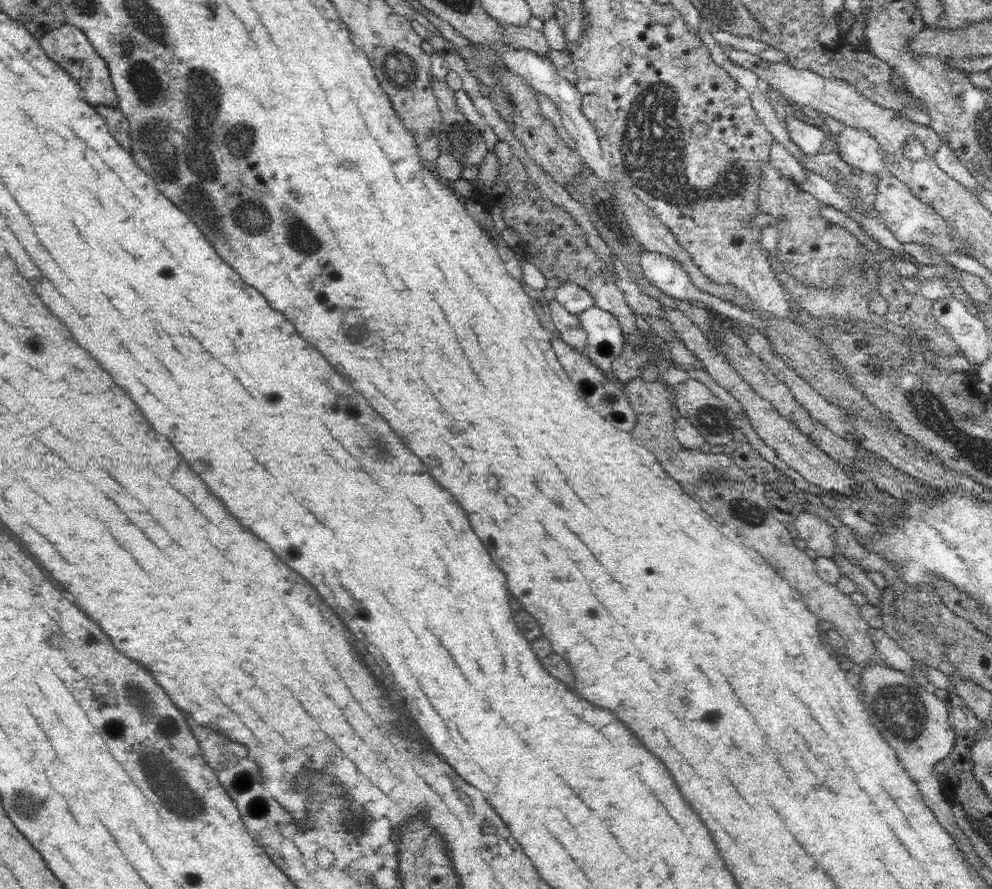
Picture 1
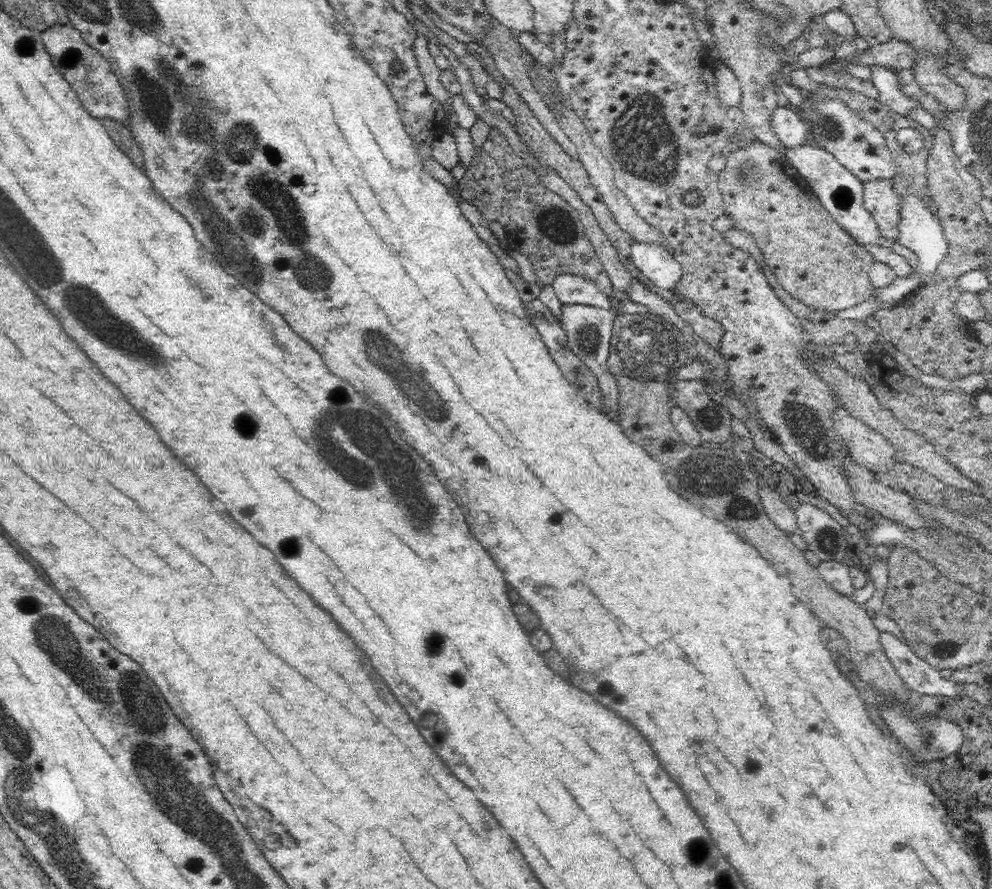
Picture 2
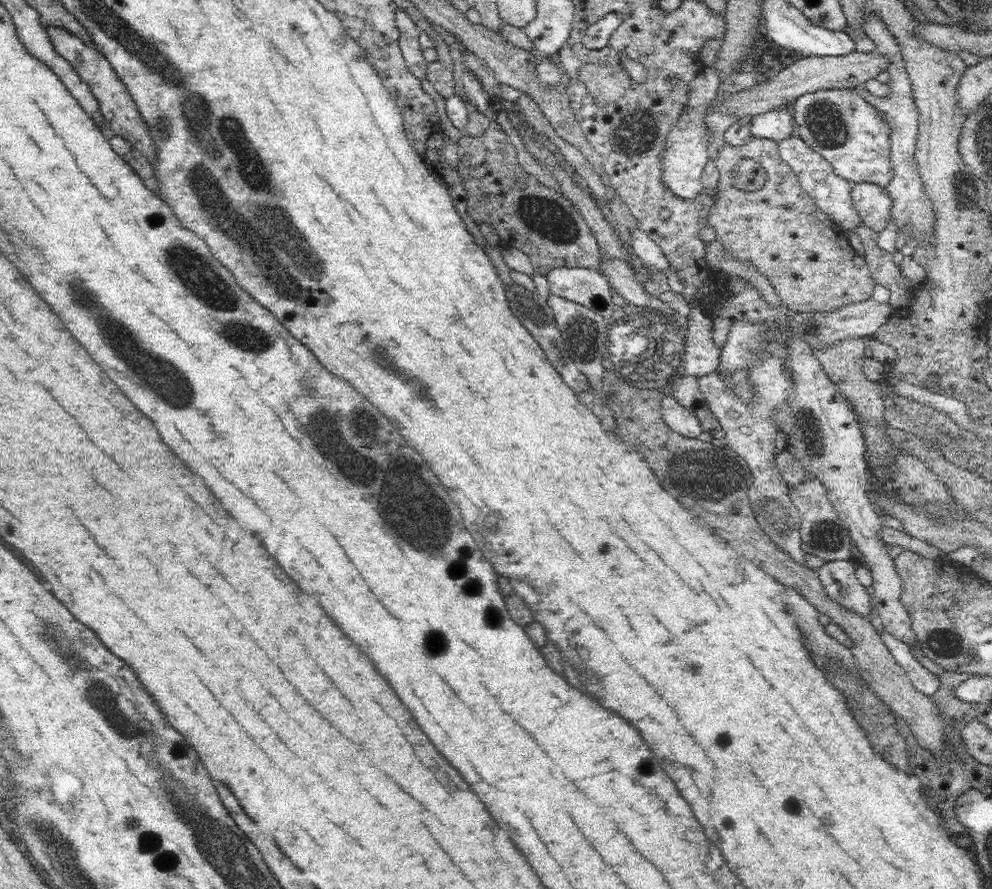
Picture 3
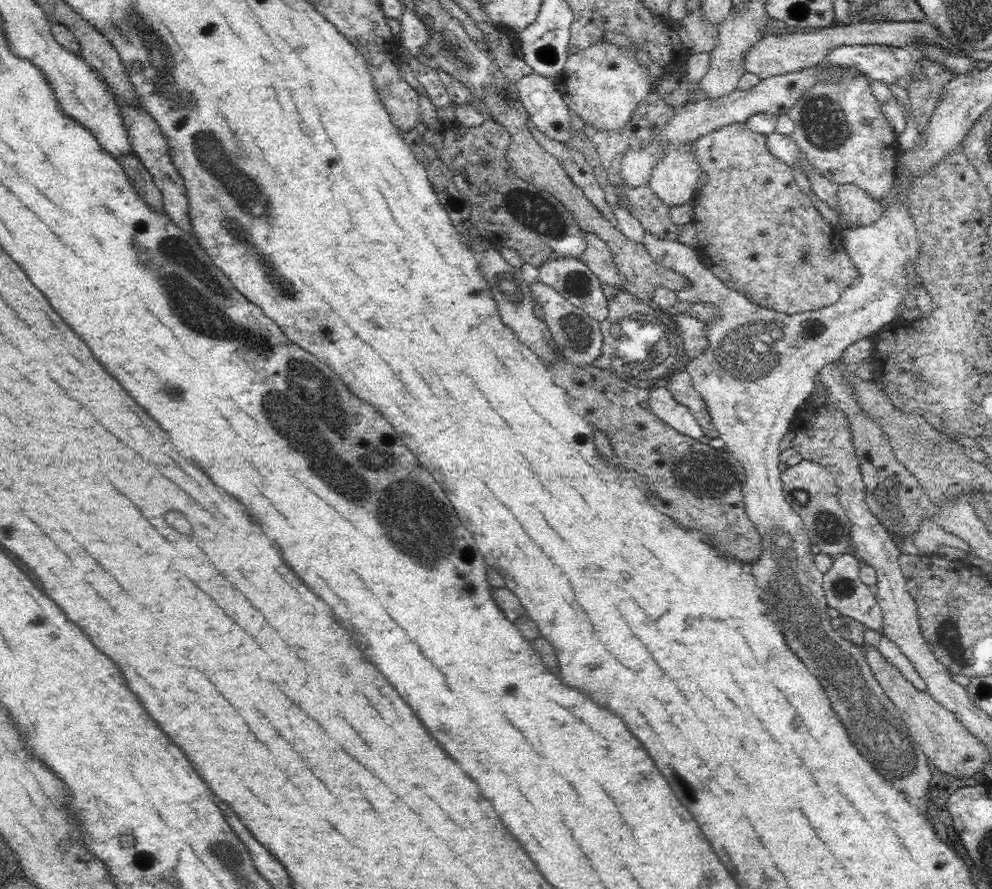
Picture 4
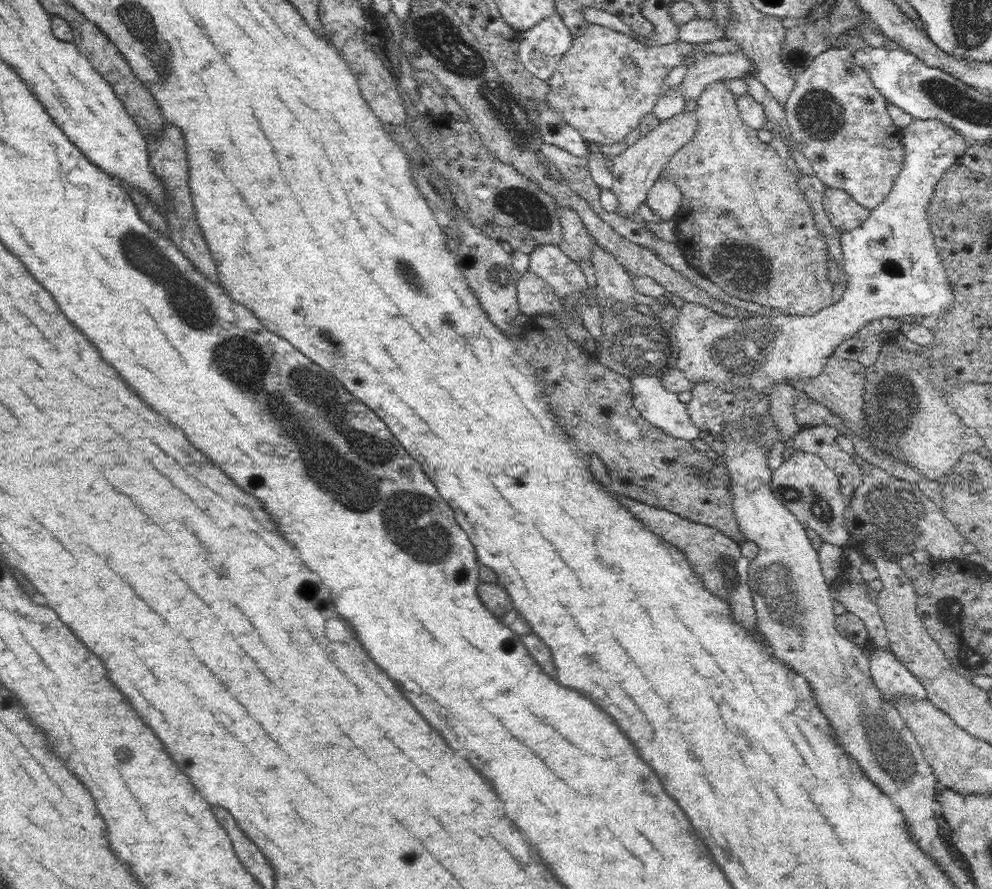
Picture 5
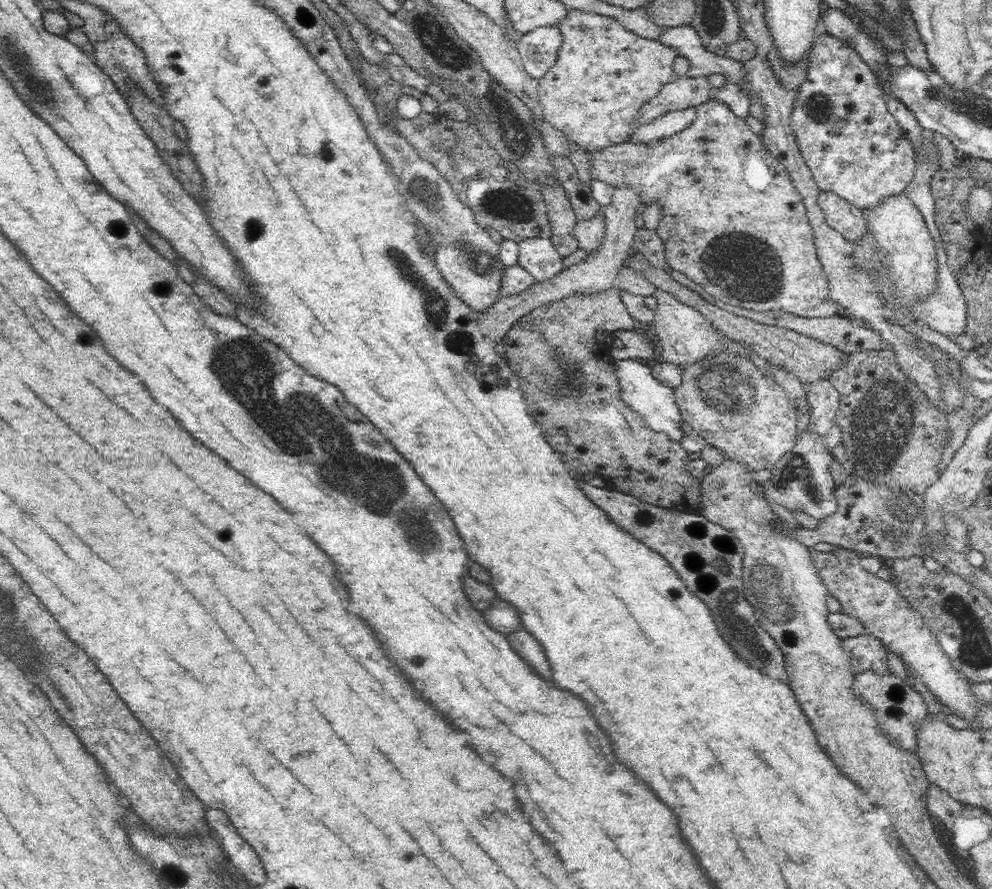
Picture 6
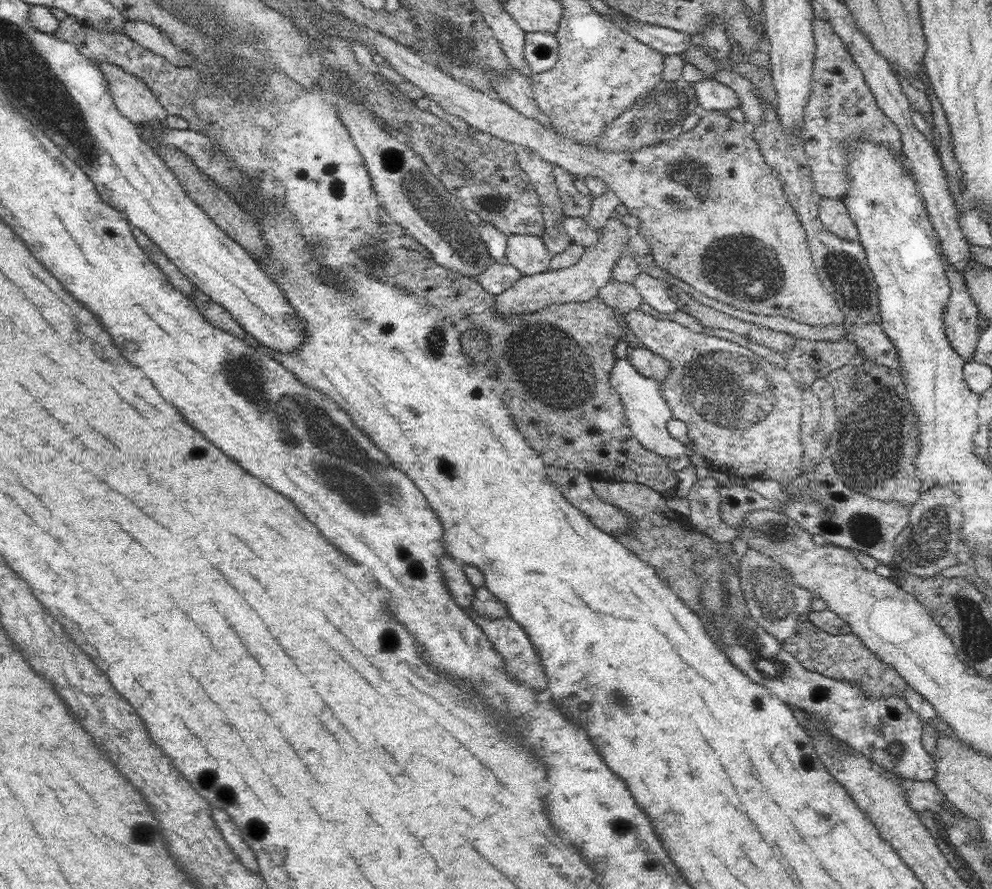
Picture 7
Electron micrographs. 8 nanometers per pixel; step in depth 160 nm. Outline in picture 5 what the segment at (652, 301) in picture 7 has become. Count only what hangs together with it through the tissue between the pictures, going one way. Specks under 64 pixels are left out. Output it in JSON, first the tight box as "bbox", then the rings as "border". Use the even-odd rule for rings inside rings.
{"bbox":[663,119,968,400],"border":[[[914,119],[900,133],[904,147],[904,162],[890,194],[880,206],[871,210],[870,216],[860,226],[841,232],[843,269],[846,273],[846,289],[841,299],[820,310],[816,315],[778,314],[766,318],[749,314],[744,319],[742,317],[730,319],[700,306],[699,303],[684,301],[680,310],[670,310],[663,327],[674,331],[674,339],[680,352],[672,364],[685,373],[687,380],[694,384],[710,382],[719,388],[727,388],[726,392],[752,388],[757,394],[766,395],[769,400],[770,390],[776,384],[790,385],[794,380],[812,380],[820,376],[822,367],[836,348],[842,342],[858,335],[858,332],[872,320],[881,320],[884,317],[903,320],[911,320],[917,316],[938,318],[941,312],[949,310],[954,302],[954,291],[948,283],[948,275],[938,257],[934,235],[926,217],[926,206],[930,204],[935,184],[942,178],[947,168],[960,162],[968,142],[953,128],[934,120]]]}

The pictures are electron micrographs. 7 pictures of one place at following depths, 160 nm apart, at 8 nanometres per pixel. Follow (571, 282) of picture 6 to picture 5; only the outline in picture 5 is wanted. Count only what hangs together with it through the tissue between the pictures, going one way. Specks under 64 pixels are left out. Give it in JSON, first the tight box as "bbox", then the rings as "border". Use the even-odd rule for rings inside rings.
{"bbox":[611,112,697,218],"border":[[[696,112],[679,113],[669,120],[662,121],[646,136],[640,137],[634,144],[628,145],[619,155],[611,157],[613,163],[611,191],[617,196],[619,202],[617,214],[624,218],[630,217],[642,204],[645,204],[648,190],[661,176],[666,163],[695,135],[697,128]]]}

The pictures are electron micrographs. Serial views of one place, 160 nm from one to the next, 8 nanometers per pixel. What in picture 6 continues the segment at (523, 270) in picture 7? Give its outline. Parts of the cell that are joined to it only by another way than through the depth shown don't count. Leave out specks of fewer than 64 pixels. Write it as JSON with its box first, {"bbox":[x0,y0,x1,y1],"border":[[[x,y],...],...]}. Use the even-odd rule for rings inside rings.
{"bbox":[518,237,564,282],"border":[[[532,237],[519,242],[518,263],[537,282],[542,282],[550,280],[561,272],[564,257],[560,256],[551,239]]]}

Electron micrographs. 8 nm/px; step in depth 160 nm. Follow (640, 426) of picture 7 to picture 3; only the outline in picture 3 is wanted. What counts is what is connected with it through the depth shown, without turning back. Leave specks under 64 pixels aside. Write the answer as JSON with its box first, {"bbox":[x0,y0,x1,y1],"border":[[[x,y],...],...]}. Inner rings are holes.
{"bbox":[661,395,703,438],"border":[[[666,395],[661,402],[664,422],[686,438],[696,438],[703,432],[700,421],[688,408],[682,406],[672,395]]]}

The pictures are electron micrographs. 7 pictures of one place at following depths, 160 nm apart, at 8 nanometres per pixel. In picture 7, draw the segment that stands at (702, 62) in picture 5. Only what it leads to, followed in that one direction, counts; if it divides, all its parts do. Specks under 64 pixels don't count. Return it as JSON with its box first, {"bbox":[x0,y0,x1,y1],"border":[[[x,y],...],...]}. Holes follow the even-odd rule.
{"bbox":[596,78,697,152],"border":[[[681,78],[676,82],[664,83],[659,88],[652,89],[646,96],[638,97],[626,112],[608,123],[603,128],[596,147],[598,150],[633,152],[644,146],[660,143],[663,141],[661,132],[676,124],[683,124],[696,106],[697,96],[689,82]]]}

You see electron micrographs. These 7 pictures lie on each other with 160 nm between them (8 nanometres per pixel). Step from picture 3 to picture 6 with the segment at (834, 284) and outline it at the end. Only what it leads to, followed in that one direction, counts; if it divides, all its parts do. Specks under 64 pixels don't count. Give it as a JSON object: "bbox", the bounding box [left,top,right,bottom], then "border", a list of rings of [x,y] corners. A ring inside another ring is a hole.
{"bbox":[585,98,839,318],"border":[[[707,98],[702,104],[695,107],[694,122],[676,134],[650,141],[649,143],[626,141],[617,145],[610,145],[599,151],[585,151],[593,178],[612,184],[612,186],[627,186],[634,192],[639,192],[641,204],[659,202],[662,207],[662,220],[655,228],[655,232],[663,240],[666,262],[678,272],[683,272],[690,280],[700,284],[708,294],[718,300],[723,300],[728,306],[756,310],[786,310],[790,314],[805,318],[819,318],[820,316],[834,316],[839,305],[831,299],[829,282],[817,255],[813,241],[811,222],[807,215],[807,208],[802,195],[792,182],[786,167],[764,146],[762,139],[751,132],[749,125],[732,111],[726,103],[714,98]]]}

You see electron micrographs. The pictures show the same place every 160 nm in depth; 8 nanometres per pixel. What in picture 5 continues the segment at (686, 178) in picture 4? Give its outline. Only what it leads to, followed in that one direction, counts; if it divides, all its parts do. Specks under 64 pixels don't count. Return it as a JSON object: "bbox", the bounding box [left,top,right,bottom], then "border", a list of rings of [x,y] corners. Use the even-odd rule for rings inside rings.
{"bbox":[647,176,682,221],"border":[[[660,176],[648,190],[647,204],[656,216],[663,221],[673,220],[677,216],[682,200],[682,193],[673,180],[667,176]]]}

